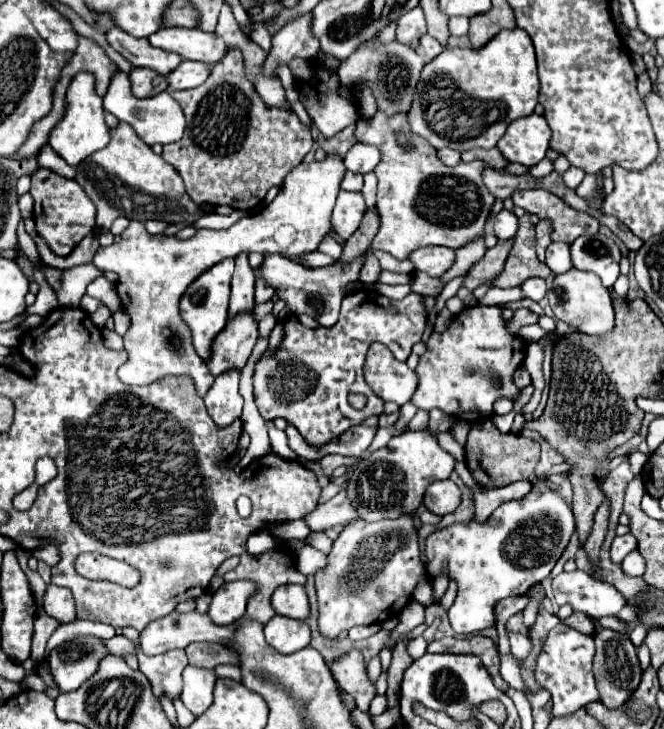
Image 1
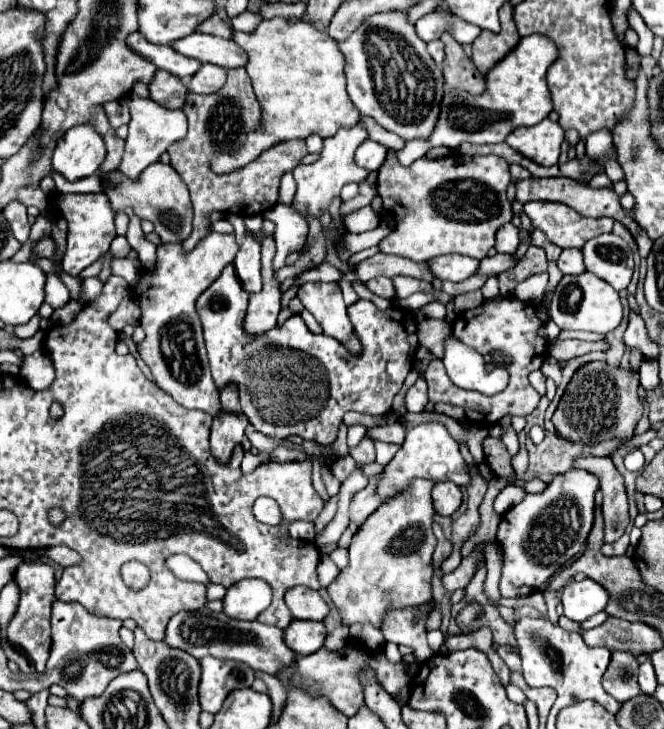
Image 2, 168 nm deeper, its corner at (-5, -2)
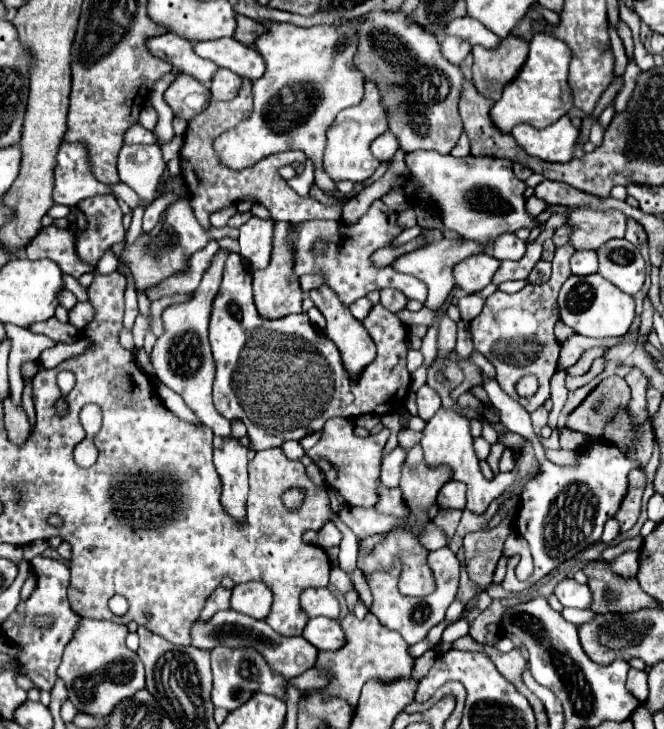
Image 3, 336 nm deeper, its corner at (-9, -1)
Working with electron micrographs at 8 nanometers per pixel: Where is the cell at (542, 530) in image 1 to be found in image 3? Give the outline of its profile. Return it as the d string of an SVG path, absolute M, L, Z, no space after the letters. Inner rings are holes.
M606 440L594 442L588 448L584 448L578 456L578 464L574 464L574 466L558 466L558 464L552 464L550 460L546 460L546 458L540 460L540 472L536 476L532 476L520 492L520 504L522 506L520 506L520 512L516 516L516 532L522 538L526 538L528 544L530 544L530 552L532 552L532 560L534 560L534 574L526 582L520 582L514 574L520 558L512 558L508 562L508 574L502 582L504 590L522 592L522 590L534 586L540 578L550 574L564 560L570 560L572 556L576 556L578 552L582 552L590 544L598 542L600 536L602 536L606 520L616 516L616 512L618 512L618 508L620 508L620 504L626 496L628 474L634 468L638 468L638 464L634 460L626 458L612 442L606 442Z

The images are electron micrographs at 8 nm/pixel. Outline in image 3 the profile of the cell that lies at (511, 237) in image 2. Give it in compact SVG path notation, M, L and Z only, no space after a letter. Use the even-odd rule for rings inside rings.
M500 234L492 246L492 256L498 260L520 260L524 252L526 242L518 240L514 234Z

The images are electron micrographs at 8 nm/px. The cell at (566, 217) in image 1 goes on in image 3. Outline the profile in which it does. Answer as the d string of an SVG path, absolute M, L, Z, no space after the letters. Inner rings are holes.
M578 208L570 212L568 226L572 226L570 242L578 250L598 250L612 238L624 238L626 216L620 210Z

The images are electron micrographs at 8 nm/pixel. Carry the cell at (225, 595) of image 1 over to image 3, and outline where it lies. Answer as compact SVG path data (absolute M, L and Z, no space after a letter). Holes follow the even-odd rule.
M264 582L236 584L232 590L232 610L264 620L272 608L272 590Z

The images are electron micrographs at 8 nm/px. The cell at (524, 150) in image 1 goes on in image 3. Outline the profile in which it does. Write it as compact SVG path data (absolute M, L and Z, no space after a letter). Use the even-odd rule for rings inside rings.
M564 116L564 118L558 120L558 122L554 122L552 126L546 126L544 130L536 130L536 128L532 128L532 126L528 126L528 124L518 124L518 126L512 128L510 134L516 138L516 142L518 142L528 154L538 156L538 158L542 158L542 160L546 160L546 162L568 162L568 160L572 160L574 148L578 146L578 140L580 140L580 128L576 128L576 126L570 122L568 116Z

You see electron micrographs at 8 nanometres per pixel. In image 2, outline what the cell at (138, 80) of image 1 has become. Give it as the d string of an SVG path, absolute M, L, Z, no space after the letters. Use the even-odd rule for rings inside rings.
M156 71L152 81L148 83L148 89L150 89L150 99L168 109L182 109L184 97L188 93L186 85L168 71Z

